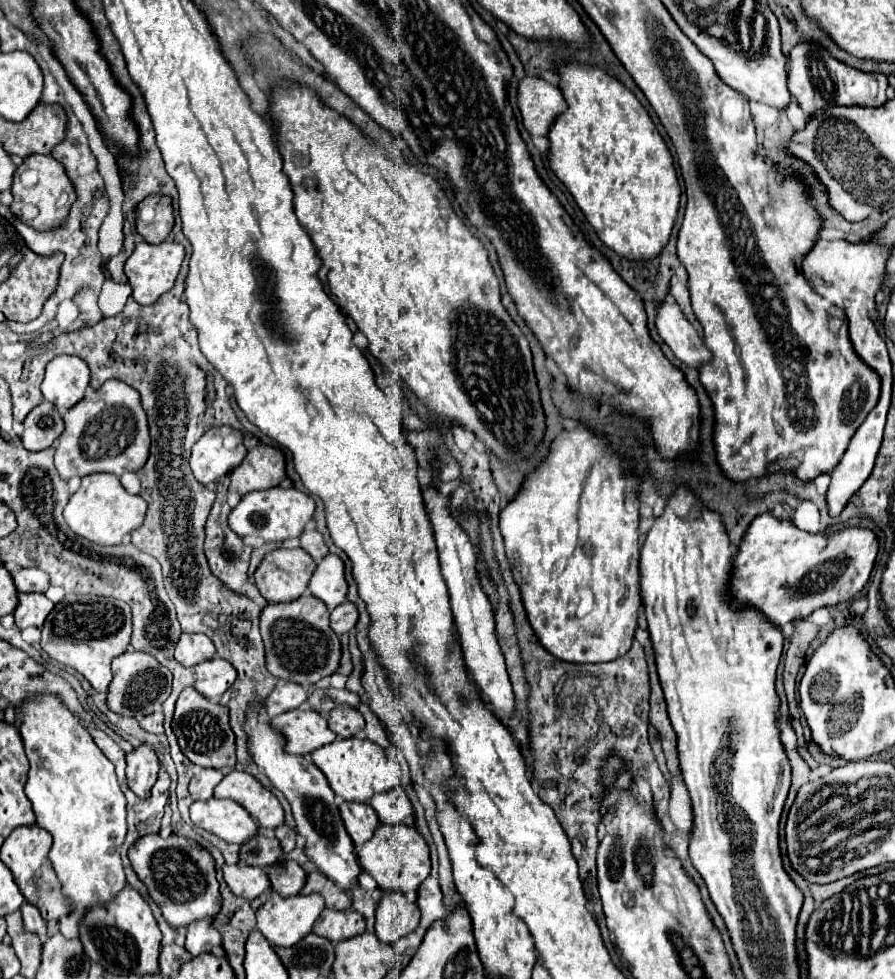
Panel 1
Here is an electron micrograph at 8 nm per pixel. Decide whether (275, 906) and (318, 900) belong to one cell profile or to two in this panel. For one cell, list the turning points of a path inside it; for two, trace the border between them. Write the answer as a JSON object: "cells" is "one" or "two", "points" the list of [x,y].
{"cells":"one","points":[[285,906]]}

